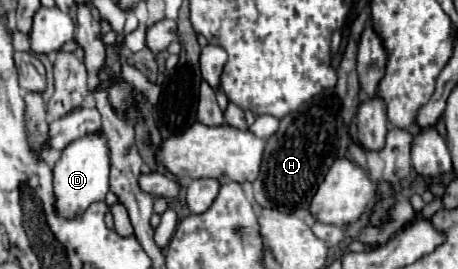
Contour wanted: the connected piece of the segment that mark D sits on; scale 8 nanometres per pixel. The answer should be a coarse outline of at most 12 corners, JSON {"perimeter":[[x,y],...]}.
{"perimeter":[[102,132],[64,148],[54,166],[58,212],[76,218],[110,190]]}

